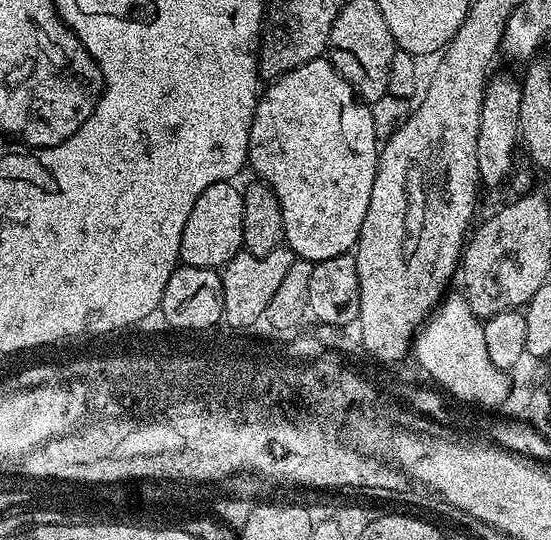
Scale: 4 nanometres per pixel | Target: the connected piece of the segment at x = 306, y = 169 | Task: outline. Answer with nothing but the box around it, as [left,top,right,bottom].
[247,56,380,263]

